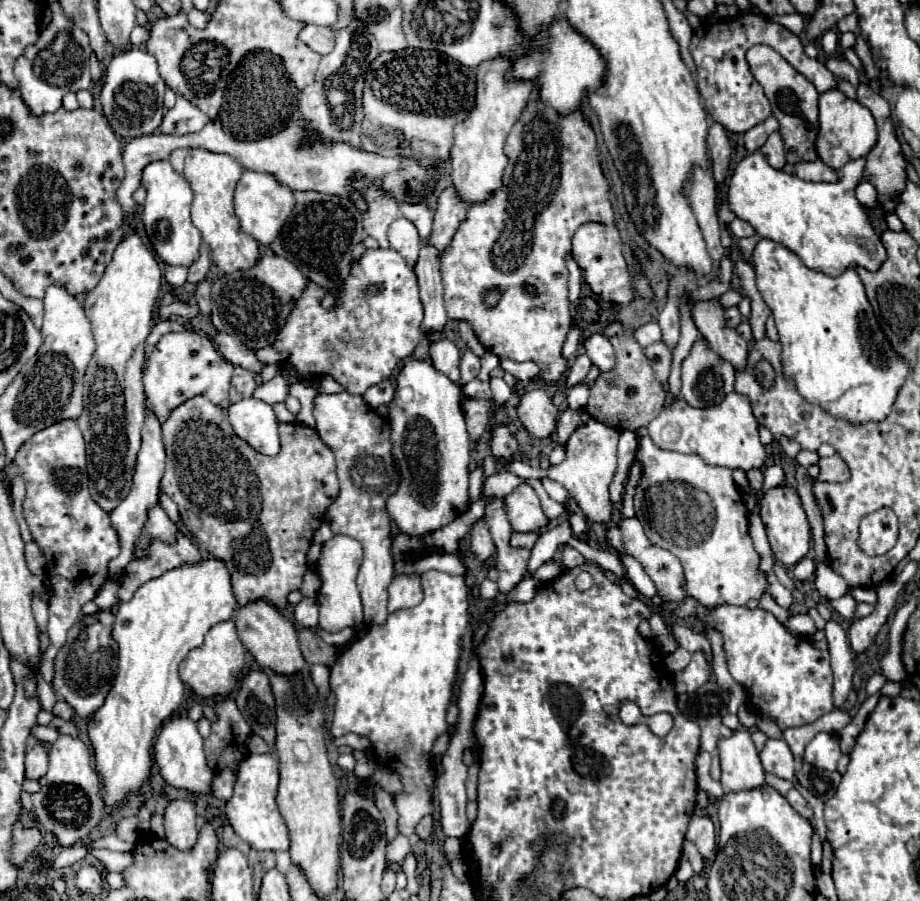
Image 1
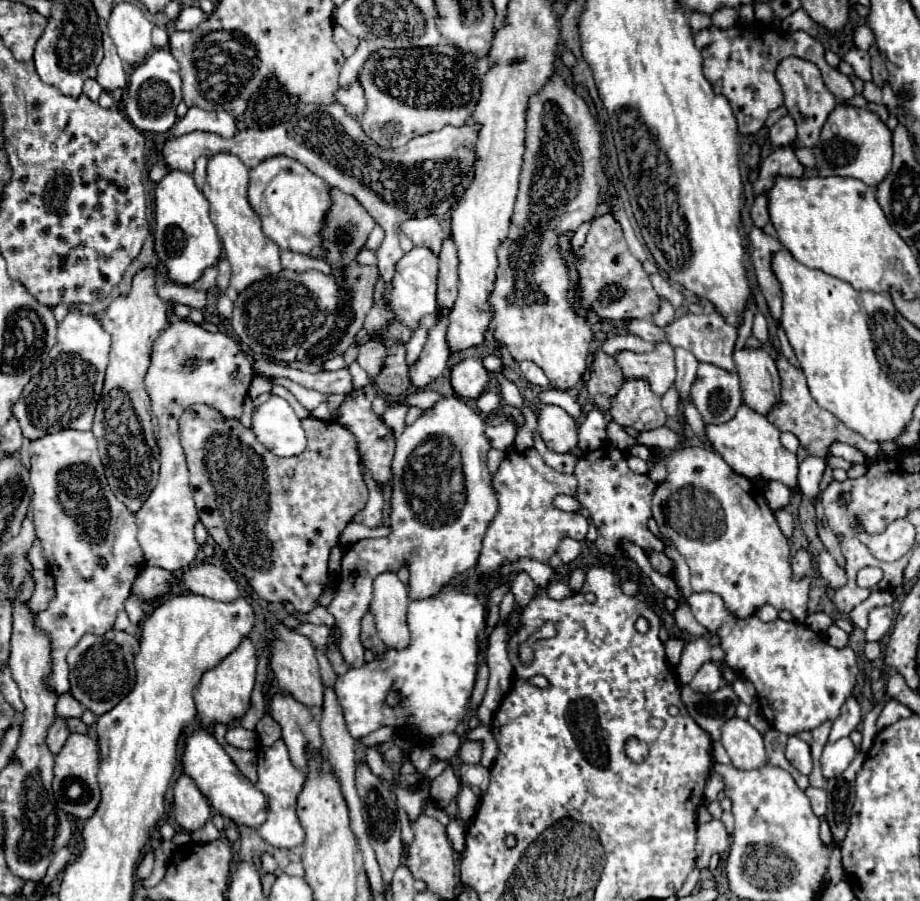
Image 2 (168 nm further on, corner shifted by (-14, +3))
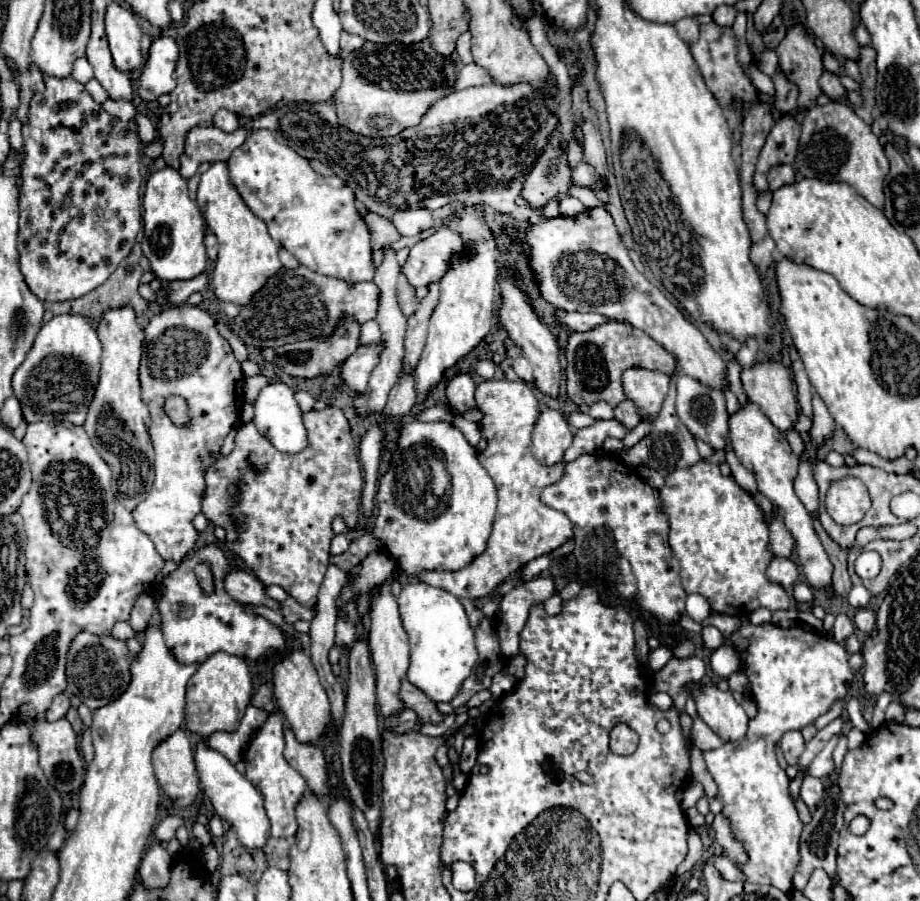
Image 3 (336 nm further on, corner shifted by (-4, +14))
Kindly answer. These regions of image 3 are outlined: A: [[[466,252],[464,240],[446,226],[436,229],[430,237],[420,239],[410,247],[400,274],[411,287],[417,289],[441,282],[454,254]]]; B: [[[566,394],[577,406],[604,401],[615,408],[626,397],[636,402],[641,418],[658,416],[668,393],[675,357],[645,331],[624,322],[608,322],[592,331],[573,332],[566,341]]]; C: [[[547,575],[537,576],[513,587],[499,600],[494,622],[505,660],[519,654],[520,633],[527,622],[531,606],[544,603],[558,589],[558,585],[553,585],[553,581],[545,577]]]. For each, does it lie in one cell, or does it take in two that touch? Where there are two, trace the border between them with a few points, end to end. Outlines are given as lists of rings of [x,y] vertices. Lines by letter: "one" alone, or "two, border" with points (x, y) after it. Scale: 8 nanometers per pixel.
A: one
B: two, border (669, 376), (656, 368), (637, 365), (629, 366), (621, 374), (622, 390), (626, 396)
C: one

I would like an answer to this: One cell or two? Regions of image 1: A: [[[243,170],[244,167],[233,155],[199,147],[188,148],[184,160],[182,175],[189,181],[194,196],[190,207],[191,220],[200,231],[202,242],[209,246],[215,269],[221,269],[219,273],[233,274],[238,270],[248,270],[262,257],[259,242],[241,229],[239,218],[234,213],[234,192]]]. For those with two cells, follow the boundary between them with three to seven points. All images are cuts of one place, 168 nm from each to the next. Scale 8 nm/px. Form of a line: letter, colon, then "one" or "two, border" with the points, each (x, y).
A: one

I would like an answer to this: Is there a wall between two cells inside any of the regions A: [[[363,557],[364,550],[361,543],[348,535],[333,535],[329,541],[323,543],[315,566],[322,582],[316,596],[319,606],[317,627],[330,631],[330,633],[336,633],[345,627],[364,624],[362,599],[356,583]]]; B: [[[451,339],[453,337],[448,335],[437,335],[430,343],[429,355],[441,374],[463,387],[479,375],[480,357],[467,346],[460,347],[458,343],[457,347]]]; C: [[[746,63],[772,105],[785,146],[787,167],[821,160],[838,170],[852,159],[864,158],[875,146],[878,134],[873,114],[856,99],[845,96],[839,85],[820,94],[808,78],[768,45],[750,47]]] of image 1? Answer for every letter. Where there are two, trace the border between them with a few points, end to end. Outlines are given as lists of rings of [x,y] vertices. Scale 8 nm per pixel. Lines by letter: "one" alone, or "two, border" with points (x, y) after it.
A: one
B: two, border (461, 347), (459, 365), (458, 382)
C: two, border (819, 93), (817, 98), (819, 129), (816, 137), (816, 153), (820, 159)

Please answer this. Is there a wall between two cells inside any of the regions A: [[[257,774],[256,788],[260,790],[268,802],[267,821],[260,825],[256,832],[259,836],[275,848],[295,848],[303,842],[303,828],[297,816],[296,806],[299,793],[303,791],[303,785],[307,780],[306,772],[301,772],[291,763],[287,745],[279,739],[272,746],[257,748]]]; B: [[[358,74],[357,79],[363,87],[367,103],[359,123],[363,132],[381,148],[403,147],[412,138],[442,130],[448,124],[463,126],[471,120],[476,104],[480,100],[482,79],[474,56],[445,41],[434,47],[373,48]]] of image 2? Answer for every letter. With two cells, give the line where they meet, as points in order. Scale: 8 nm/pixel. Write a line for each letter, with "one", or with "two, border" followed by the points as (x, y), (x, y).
A: one
B: one

